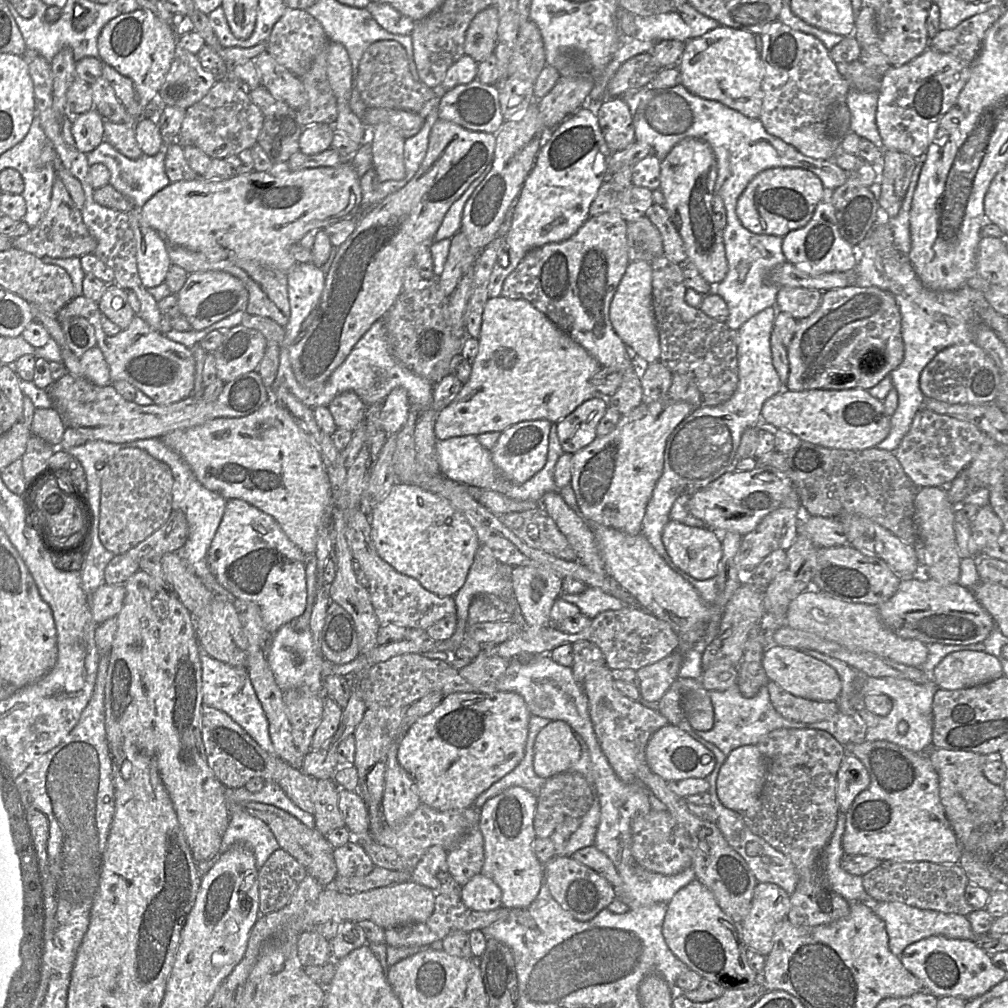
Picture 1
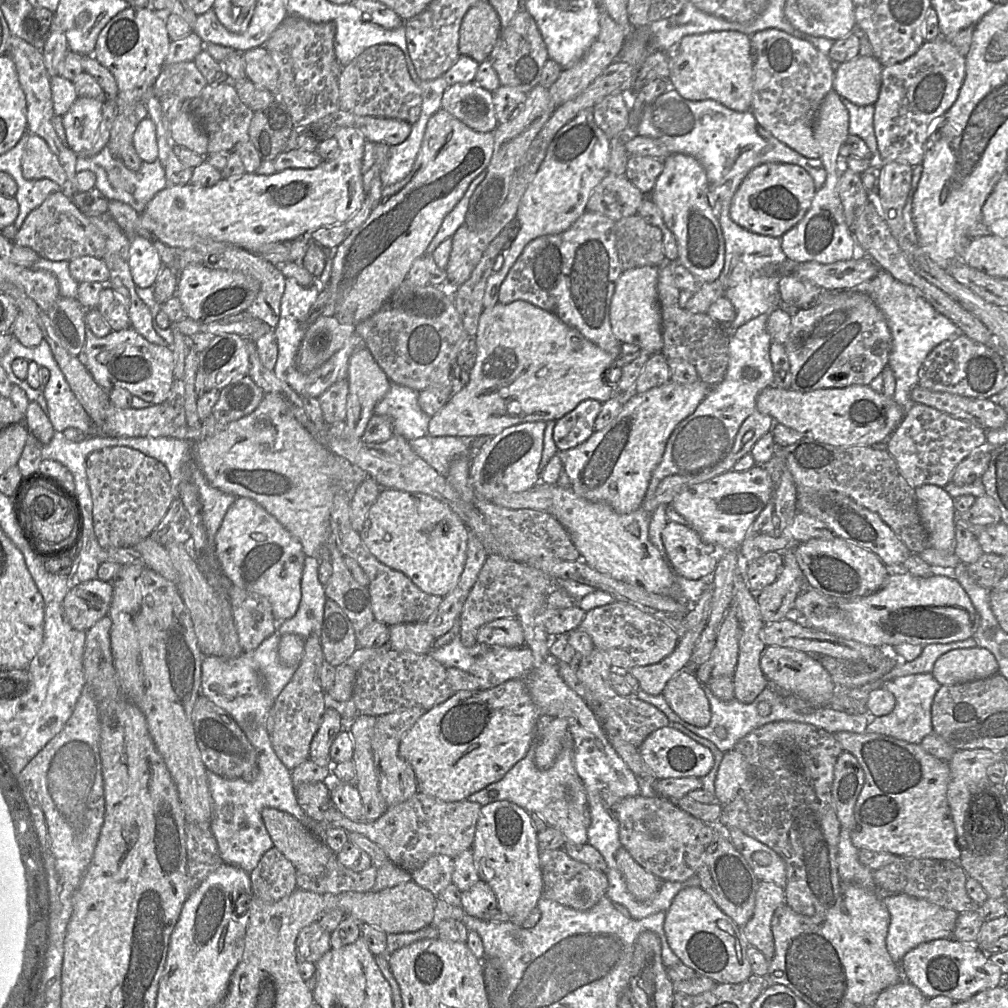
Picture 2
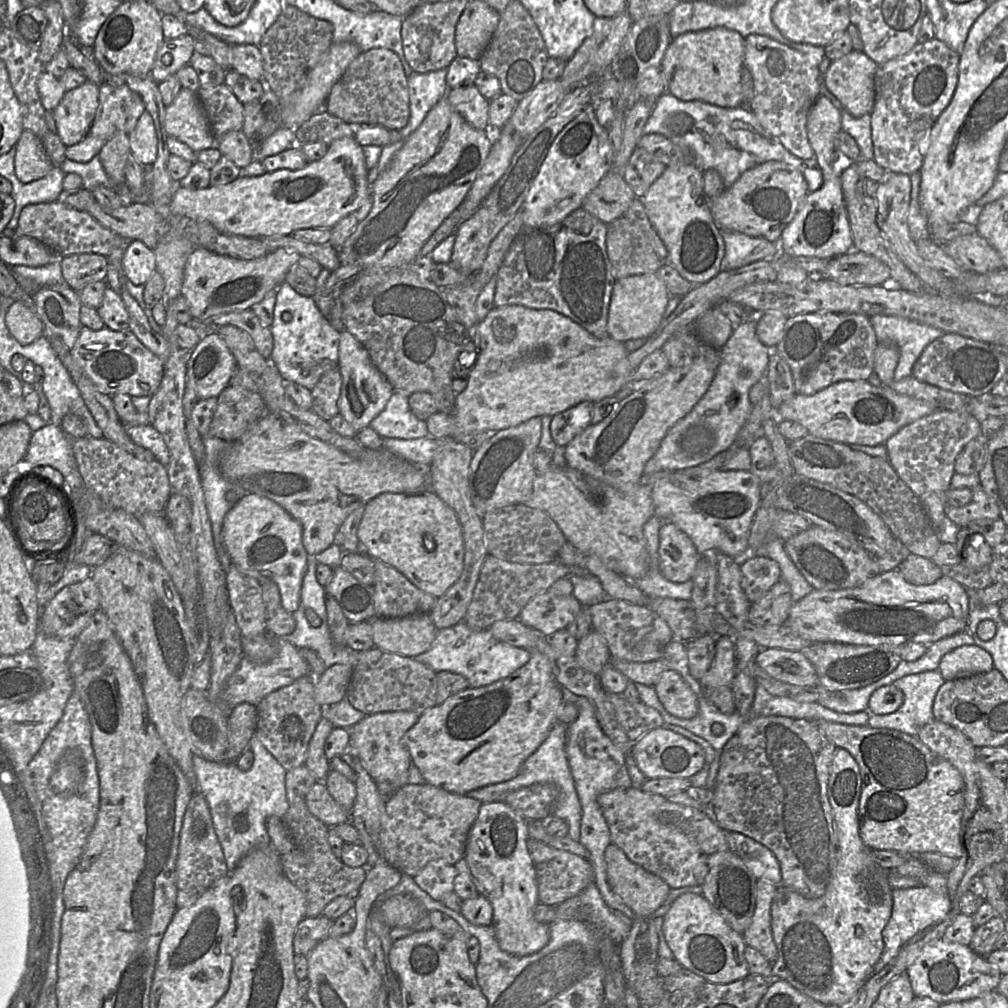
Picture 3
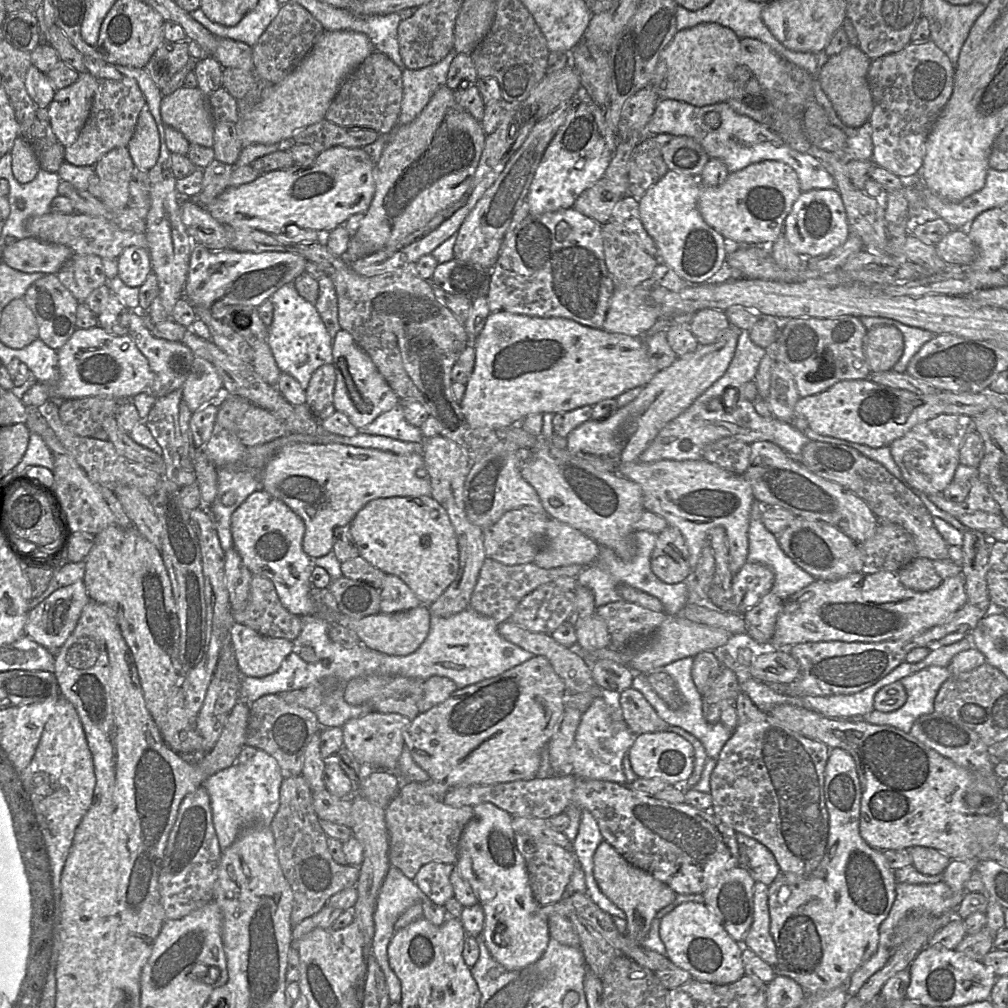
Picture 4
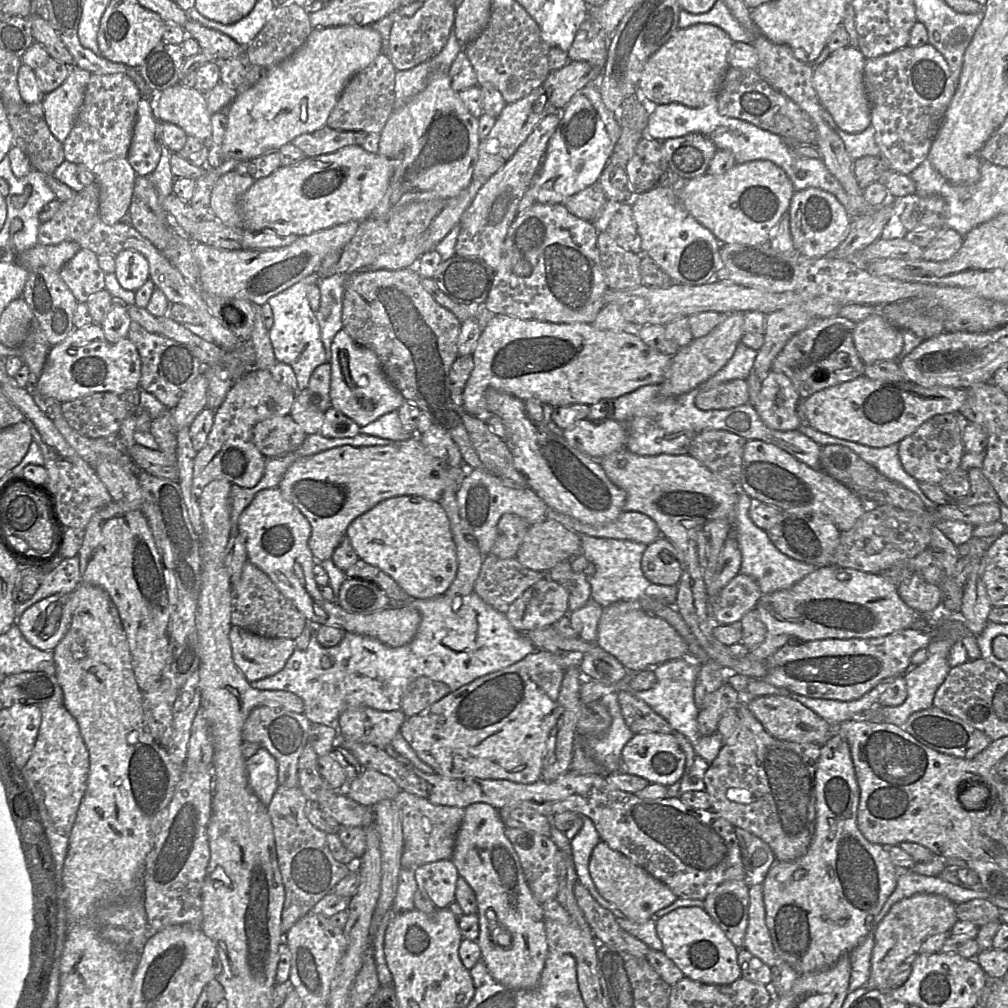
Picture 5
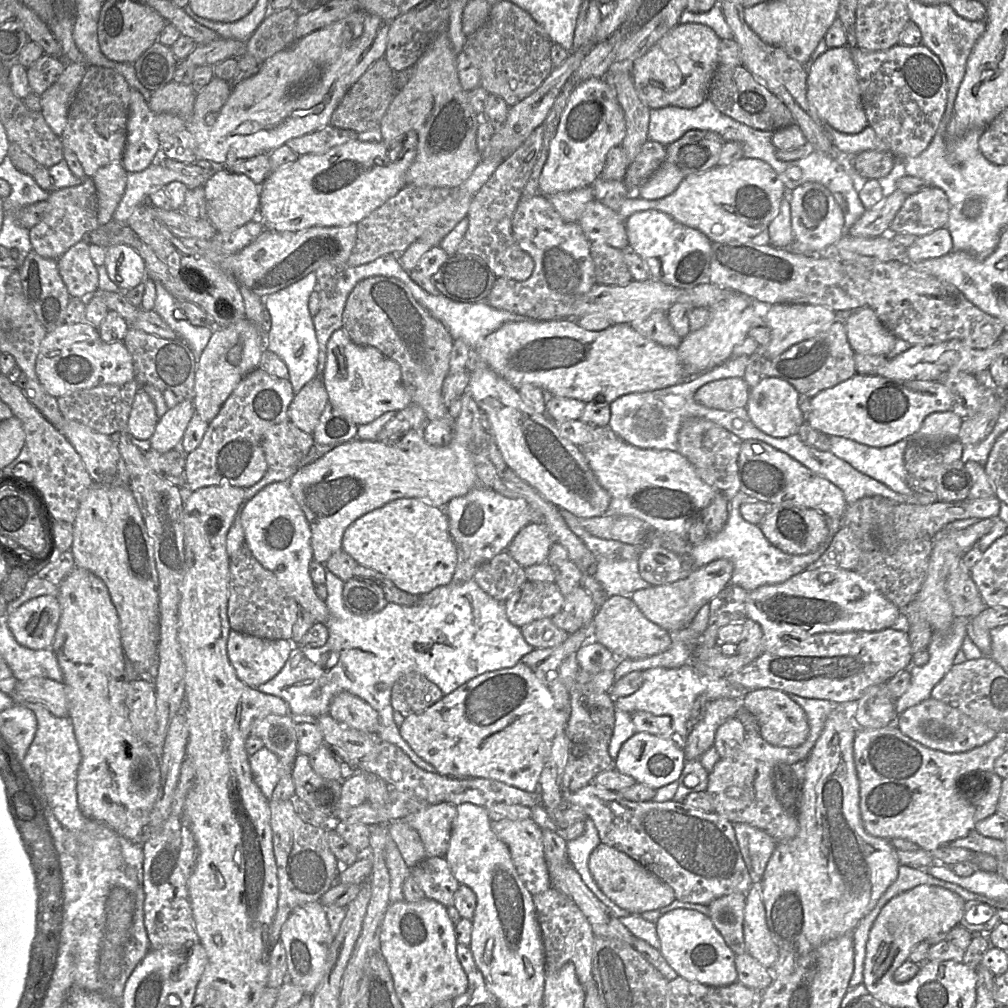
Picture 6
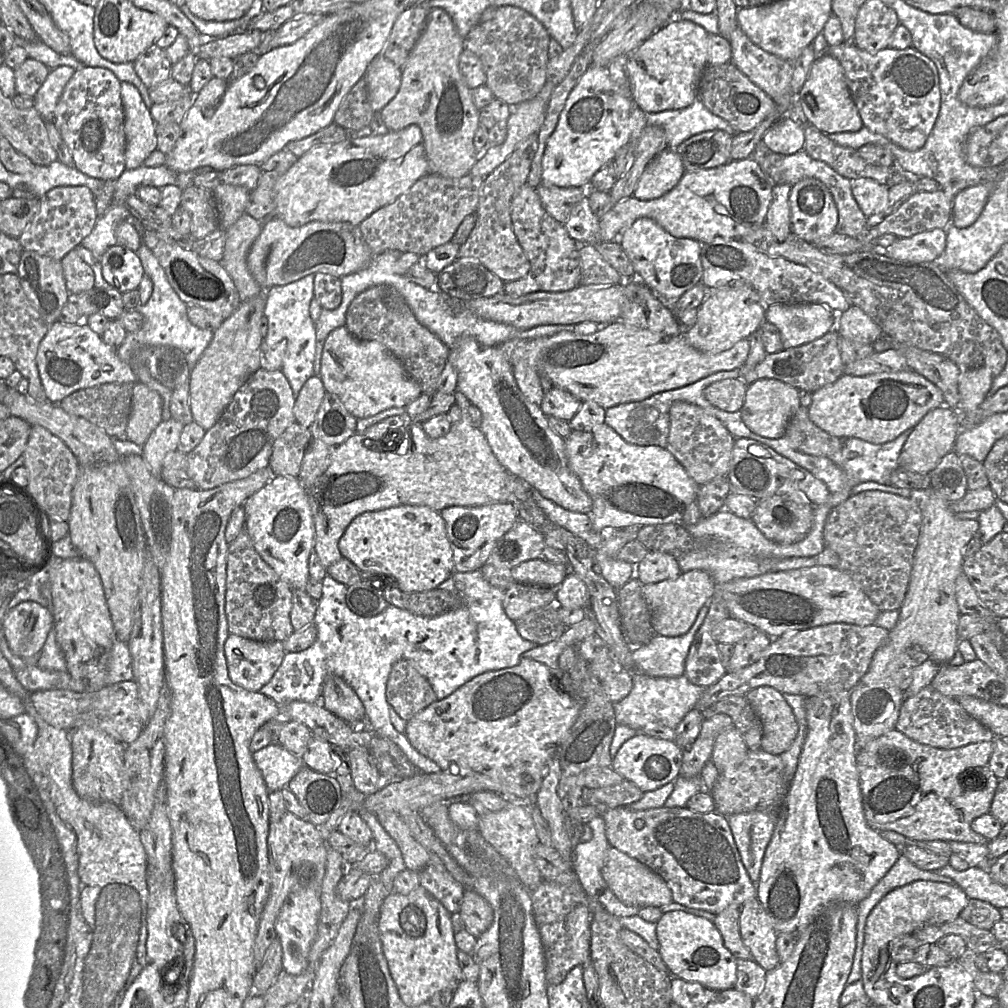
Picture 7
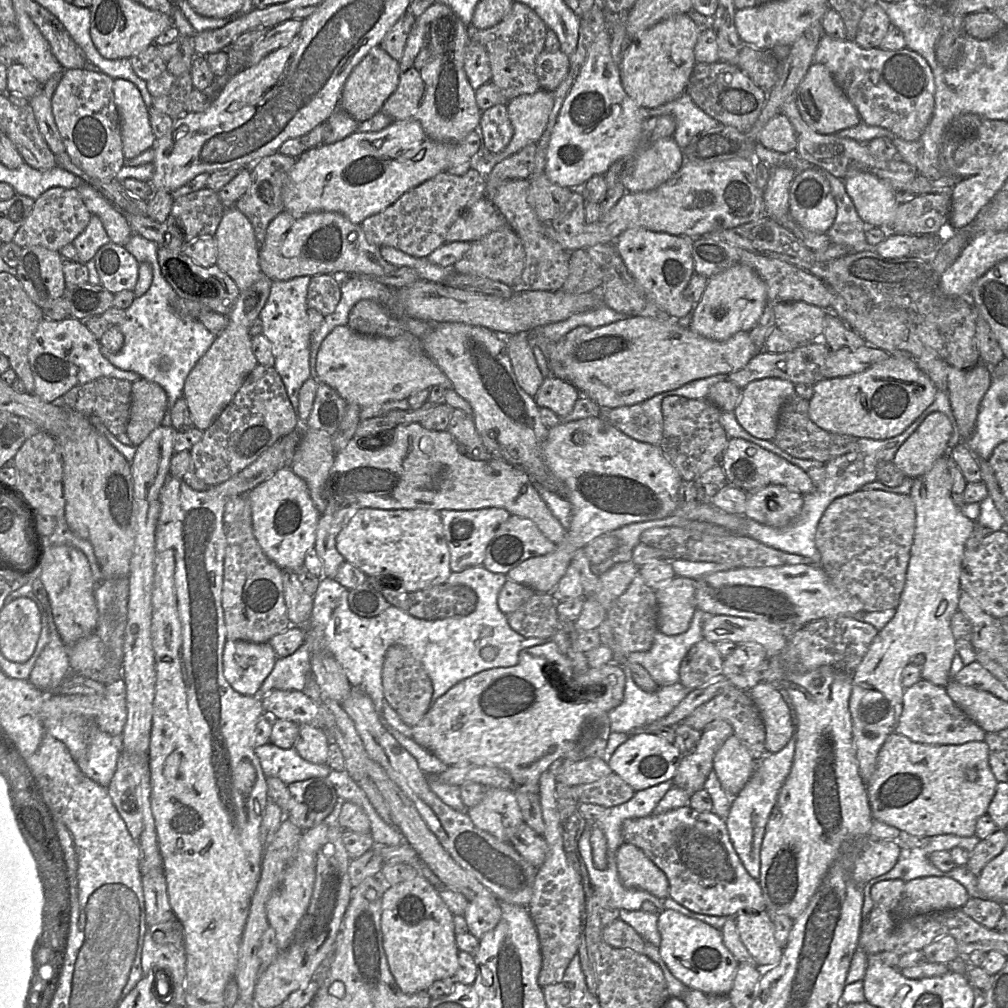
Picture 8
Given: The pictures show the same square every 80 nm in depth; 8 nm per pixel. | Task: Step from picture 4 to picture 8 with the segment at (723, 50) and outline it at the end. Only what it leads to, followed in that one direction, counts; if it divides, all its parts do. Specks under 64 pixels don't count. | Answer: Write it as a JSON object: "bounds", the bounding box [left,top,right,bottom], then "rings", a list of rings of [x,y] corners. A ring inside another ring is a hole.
{"bounds":[618,13,701,108],"rings":[[[687,13],[679,14],[639,32],[631,40],[618,67],[625,92],[639,107],[656,108],[685,93],[696,64],[694,48],[701,29]]]}

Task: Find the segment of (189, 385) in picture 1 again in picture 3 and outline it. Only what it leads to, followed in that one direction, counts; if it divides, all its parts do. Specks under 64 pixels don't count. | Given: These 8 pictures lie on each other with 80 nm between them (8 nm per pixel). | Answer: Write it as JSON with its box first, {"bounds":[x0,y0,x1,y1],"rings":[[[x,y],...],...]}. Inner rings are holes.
{"bounds":[70,326,164,396],"rings":[[[82,326],[70,353],[97,389],[109,396],[152,396],[160,387],[164,361],[147,349],[129,330],[112,331],[107,327],[93,331]]]}

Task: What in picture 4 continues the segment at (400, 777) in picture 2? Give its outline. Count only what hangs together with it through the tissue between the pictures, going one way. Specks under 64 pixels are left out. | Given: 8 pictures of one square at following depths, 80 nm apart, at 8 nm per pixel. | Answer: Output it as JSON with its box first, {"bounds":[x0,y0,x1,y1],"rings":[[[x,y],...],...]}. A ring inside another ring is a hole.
{"bounds":[343,711,411,771],"rings":[[[372,711],[365,716],[348,720],[343,726],[344,748],[367,770],[396,771],[405,748],[403,731],[411,720],[398,713]]]}

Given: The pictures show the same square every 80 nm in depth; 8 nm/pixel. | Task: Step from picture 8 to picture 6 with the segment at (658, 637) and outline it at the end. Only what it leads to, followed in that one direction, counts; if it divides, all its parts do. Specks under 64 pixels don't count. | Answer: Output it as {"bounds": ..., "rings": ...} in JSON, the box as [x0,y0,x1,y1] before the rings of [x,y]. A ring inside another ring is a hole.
{"bounds":[614,602,710,682],"rings":[[[709,602],[704,604],[691,624],[672,635],[671,646],[664,652],[640,658],[618,658],[614,670],[614,682],[628,673],[645,671],[652,668],[678,668],[690,662],[692,651],[697,644],[697,639],[704,632],[710,613]]]}

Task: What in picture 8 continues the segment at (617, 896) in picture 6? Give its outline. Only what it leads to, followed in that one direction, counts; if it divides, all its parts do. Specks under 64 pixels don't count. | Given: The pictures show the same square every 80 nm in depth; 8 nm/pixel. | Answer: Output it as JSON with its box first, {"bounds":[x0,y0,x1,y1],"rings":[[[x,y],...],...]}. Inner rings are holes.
{"bounds":[616,843,669,898],"rings":[[[623,843],[617,850],[616,861],[623,885],[645,890],[658,898],[669,897],[666,875],[638,847]]]}

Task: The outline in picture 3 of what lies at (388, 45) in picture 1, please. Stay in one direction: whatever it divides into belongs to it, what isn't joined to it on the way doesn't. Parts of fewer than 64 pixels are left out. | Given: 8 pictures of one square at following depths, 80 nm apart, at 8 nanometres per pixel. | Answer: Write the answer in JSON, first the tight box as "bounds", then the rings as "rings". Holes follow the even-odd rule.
{"bounds":[326,48,410,131],"rings":[[[385,48],[361,52],[333,86],[326,112],[347,123],[380,125],[391,131],[405,127],[410,117],[407,76],[396,53]]]}

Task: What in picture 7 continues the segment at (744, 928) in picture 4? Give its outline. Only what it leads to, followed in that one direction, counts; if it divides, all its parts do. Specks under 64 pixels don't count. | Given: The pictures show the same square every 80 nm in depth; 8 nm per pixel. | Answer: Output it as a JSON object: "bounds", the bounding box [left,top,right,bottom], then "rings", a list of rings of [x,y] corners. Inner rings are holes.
{"bounds":[714,905,753,959],"rings":[[[730,905],[716,914],[714,924],[722,935],[724,945],[736,959],[753,959],[751,952],[744,945],[740,935],[739,919],[740,906]]]}

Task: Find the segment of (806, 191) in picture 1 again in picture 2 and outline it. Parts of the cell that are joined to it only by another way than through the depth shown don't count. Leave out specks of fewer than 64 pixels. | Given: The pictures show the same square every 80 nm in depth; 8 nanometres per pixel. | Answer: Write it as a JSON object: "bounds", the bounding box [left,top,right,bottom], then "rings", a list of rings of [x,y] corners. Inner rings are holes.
{"bounds":[730,163,816,238],"rings":[[[764,163],[742,181],[732,199],[730,217],[752,233],[781,238],[803,219],[816,192],[813,178],[804,168],[788,163]]]}

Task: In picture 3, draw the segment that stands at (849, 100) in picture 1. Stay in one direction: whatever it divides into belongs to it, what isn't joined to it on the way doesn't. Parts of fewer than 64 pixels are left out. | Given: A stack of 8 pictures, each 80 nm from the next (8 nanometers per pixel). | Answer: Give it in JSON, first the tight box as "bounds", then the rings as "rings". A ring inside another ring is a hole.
{"bounds":[820,77,874,159],"rings":[[[823,77],[820,80],[820,95],[826,96],[832,104],[841,112],[842,130],[851,135],[860,149],[860,159],[874,159],[874,147],[872,142],[871,114],[863,115],[859,118],[853,117],[841,104],[841,102],[831,94],[824,85]]]}

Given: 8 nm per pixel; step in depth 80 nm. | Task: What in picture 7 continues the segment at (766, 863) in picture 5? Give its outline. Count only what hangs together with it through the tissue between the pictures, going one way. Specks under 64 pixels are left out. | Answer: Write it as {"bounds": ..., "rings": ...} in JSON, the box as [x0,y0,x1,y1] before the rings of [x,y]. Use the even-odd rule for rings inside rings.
{"bounds":[726,810,777,883],"rings":[[[777,810],[752,811],[726,817],[747,873],[752,882],[757,883],[764,854],[773,835]]]}

